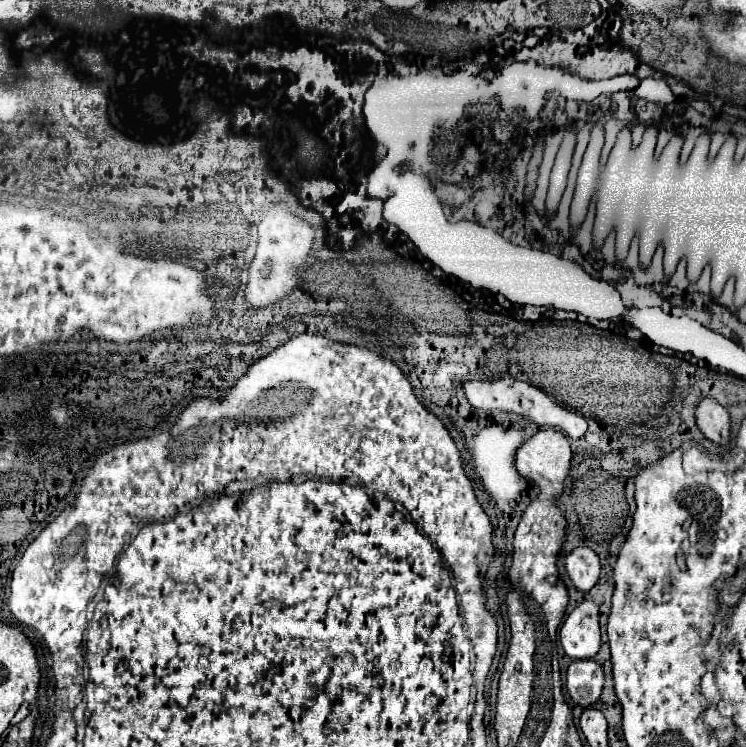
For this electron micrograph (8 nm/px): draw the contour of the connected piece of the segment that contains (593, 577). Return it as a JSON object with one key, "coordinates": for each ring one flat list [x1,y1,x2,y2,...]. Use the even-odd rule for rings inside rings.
{"coordinates":[[574,548,566,554,564,566,578,592,590,592,600,578,600,562,596,552,590,548]]}

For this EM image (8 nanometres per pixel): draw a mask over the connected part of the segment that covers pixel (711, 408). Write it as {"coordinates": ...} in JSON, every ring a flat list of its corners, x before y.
{"coordinates":[[704,396,696,406,696,424,700,432,716,444,728,444,730,416,726,408,714,398]]}

